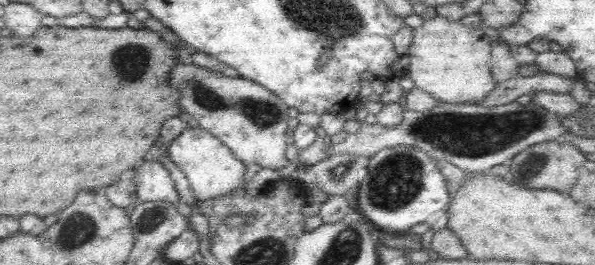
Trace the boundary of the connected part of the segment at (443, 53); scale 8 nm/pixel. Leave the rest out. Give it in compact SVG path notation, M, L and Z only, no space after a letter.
M437 16L433 20L425 20L415 28L416 38L412 42L410 64L406 74L413 80L414 87L428 93L435 101L443 101L455 105L480 105L495 89L497 82L491 73L489 63L491 56L491 38L484 34L480 27L470 29L460 22L448 22Z

